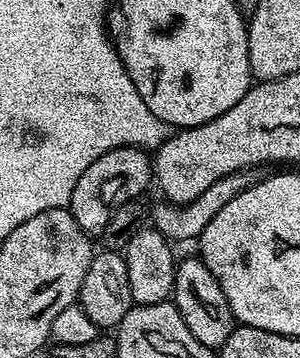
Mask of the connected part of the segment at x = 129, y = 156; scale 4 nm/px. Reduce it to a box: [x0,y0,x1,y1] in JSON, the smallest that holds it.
[69,147,152,237]

